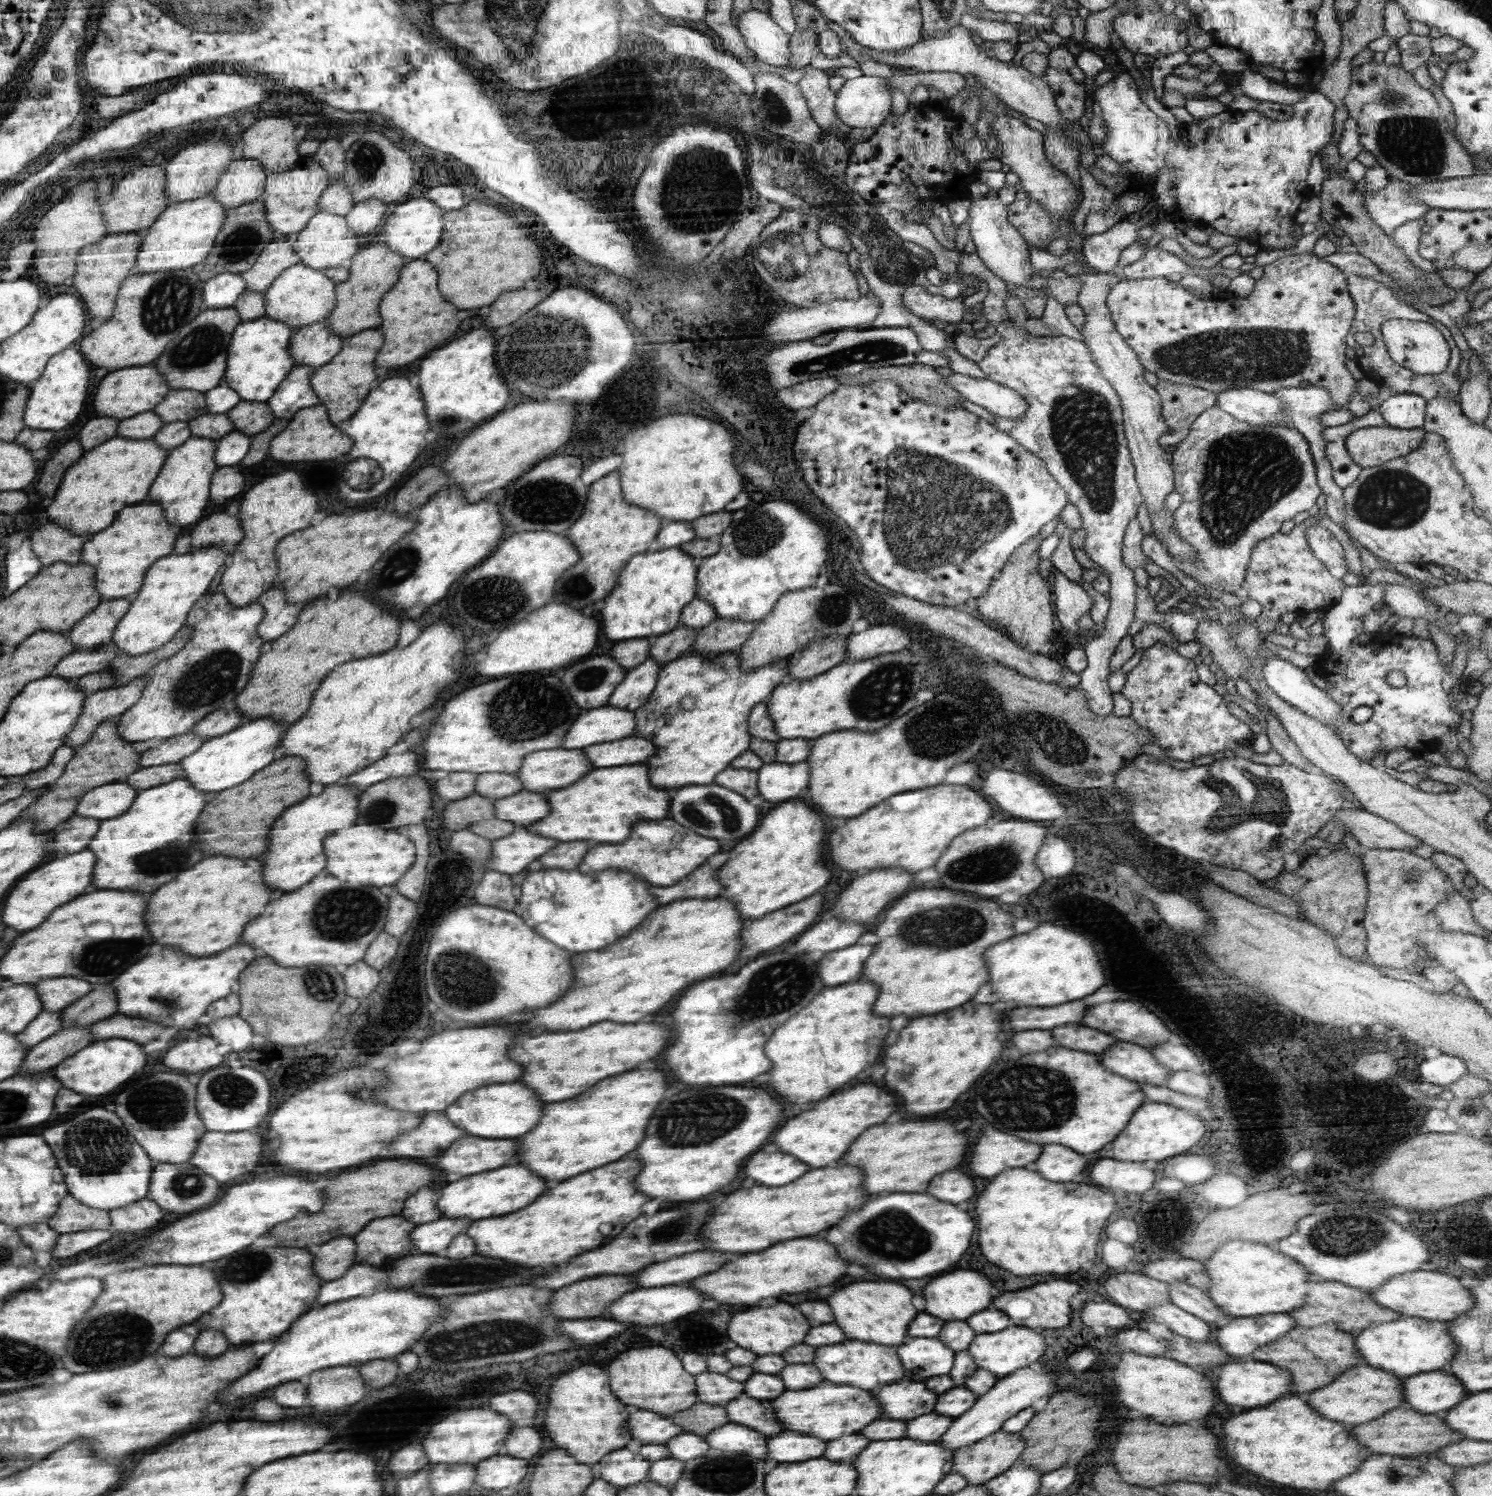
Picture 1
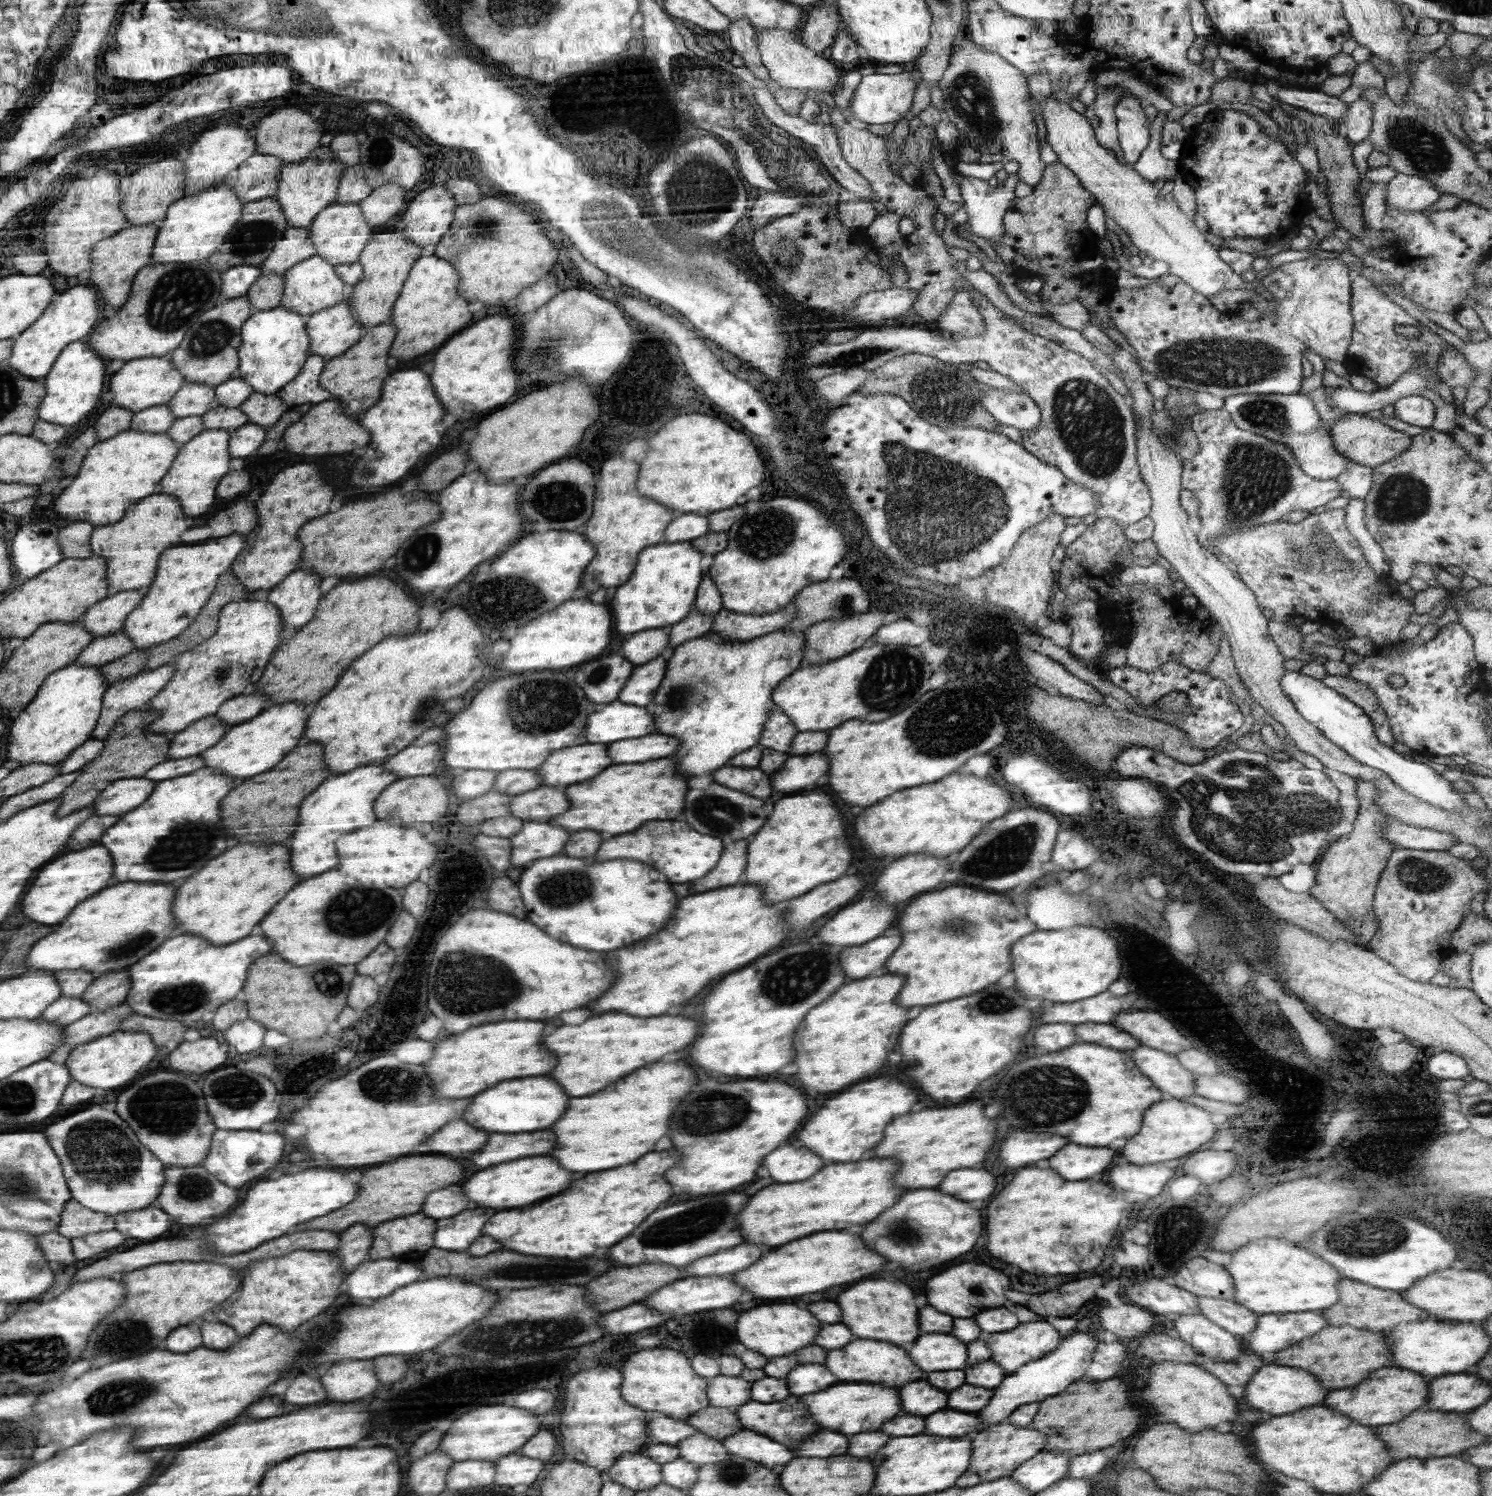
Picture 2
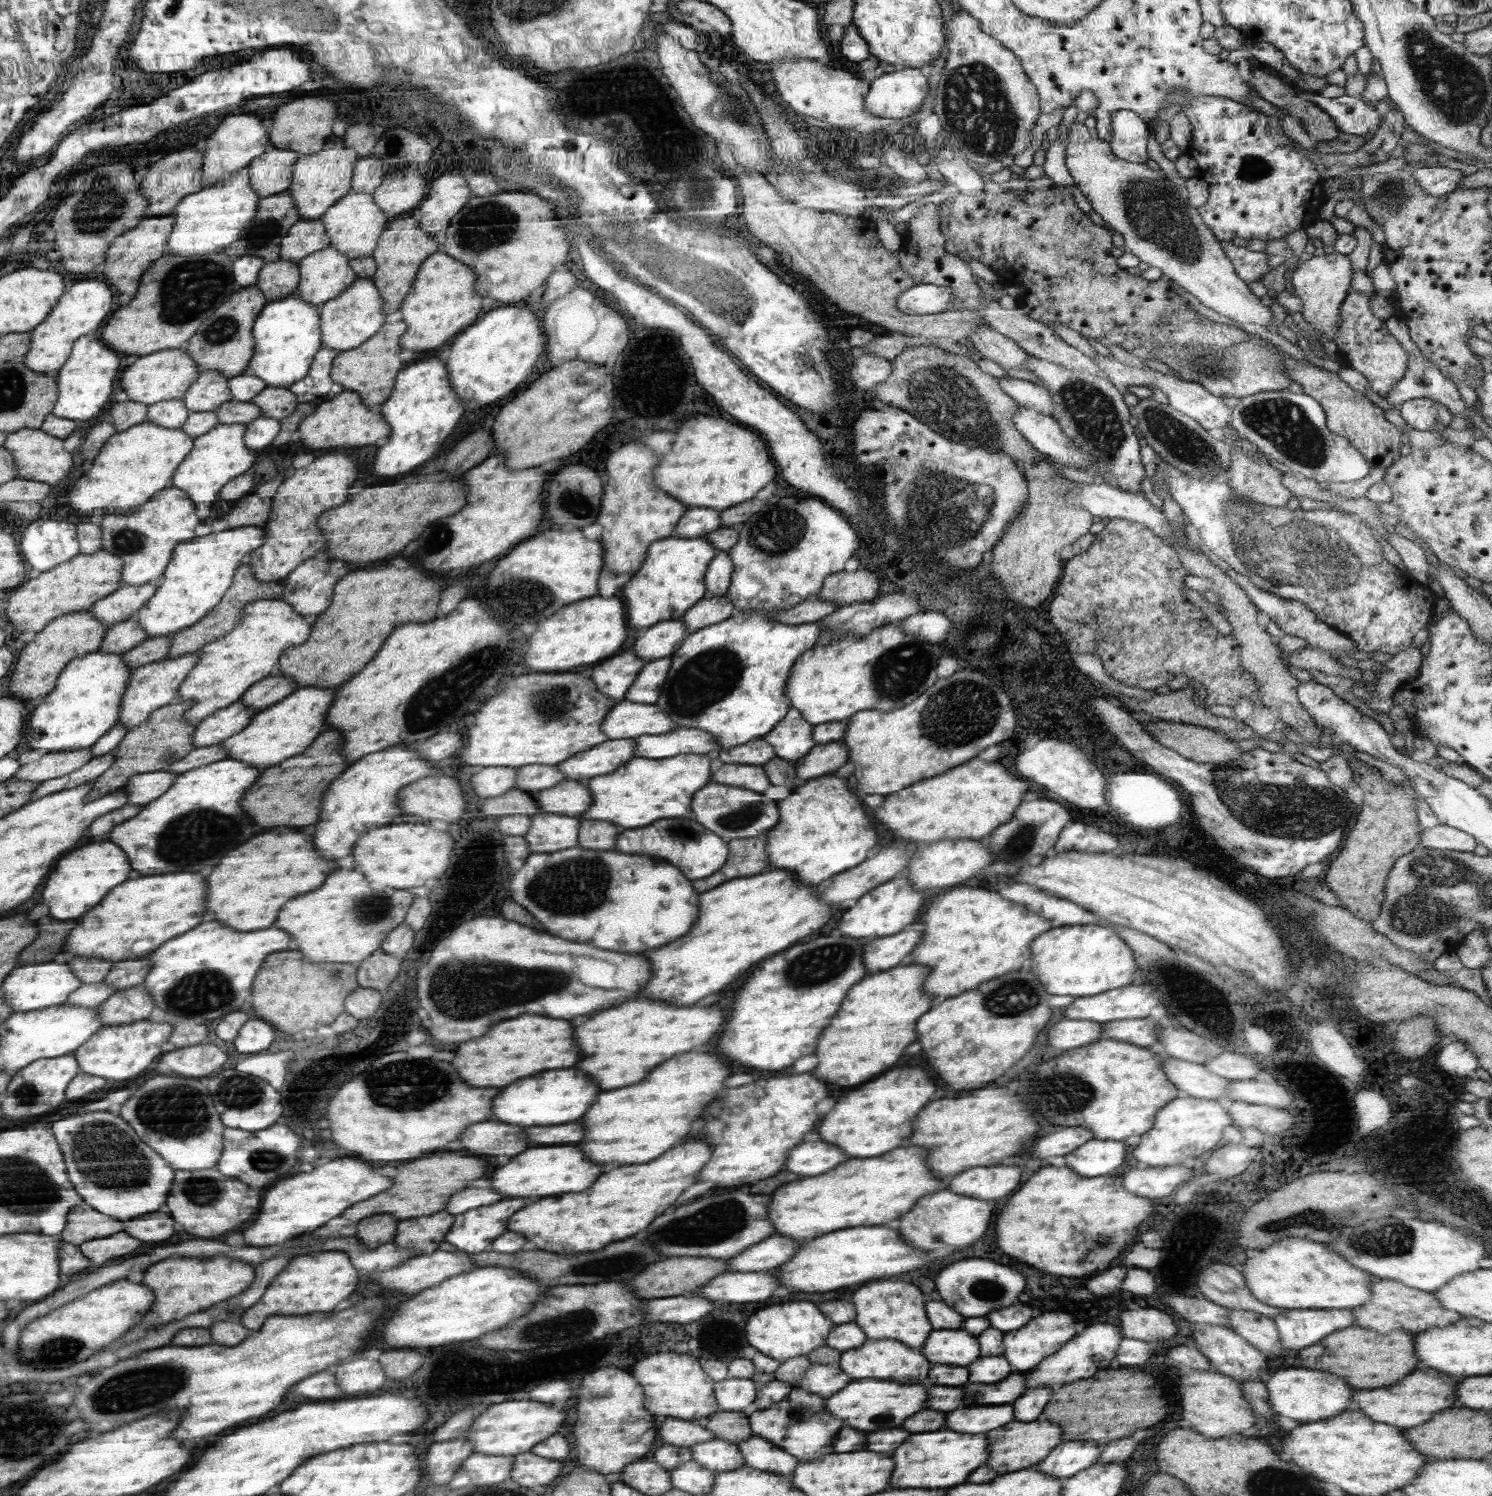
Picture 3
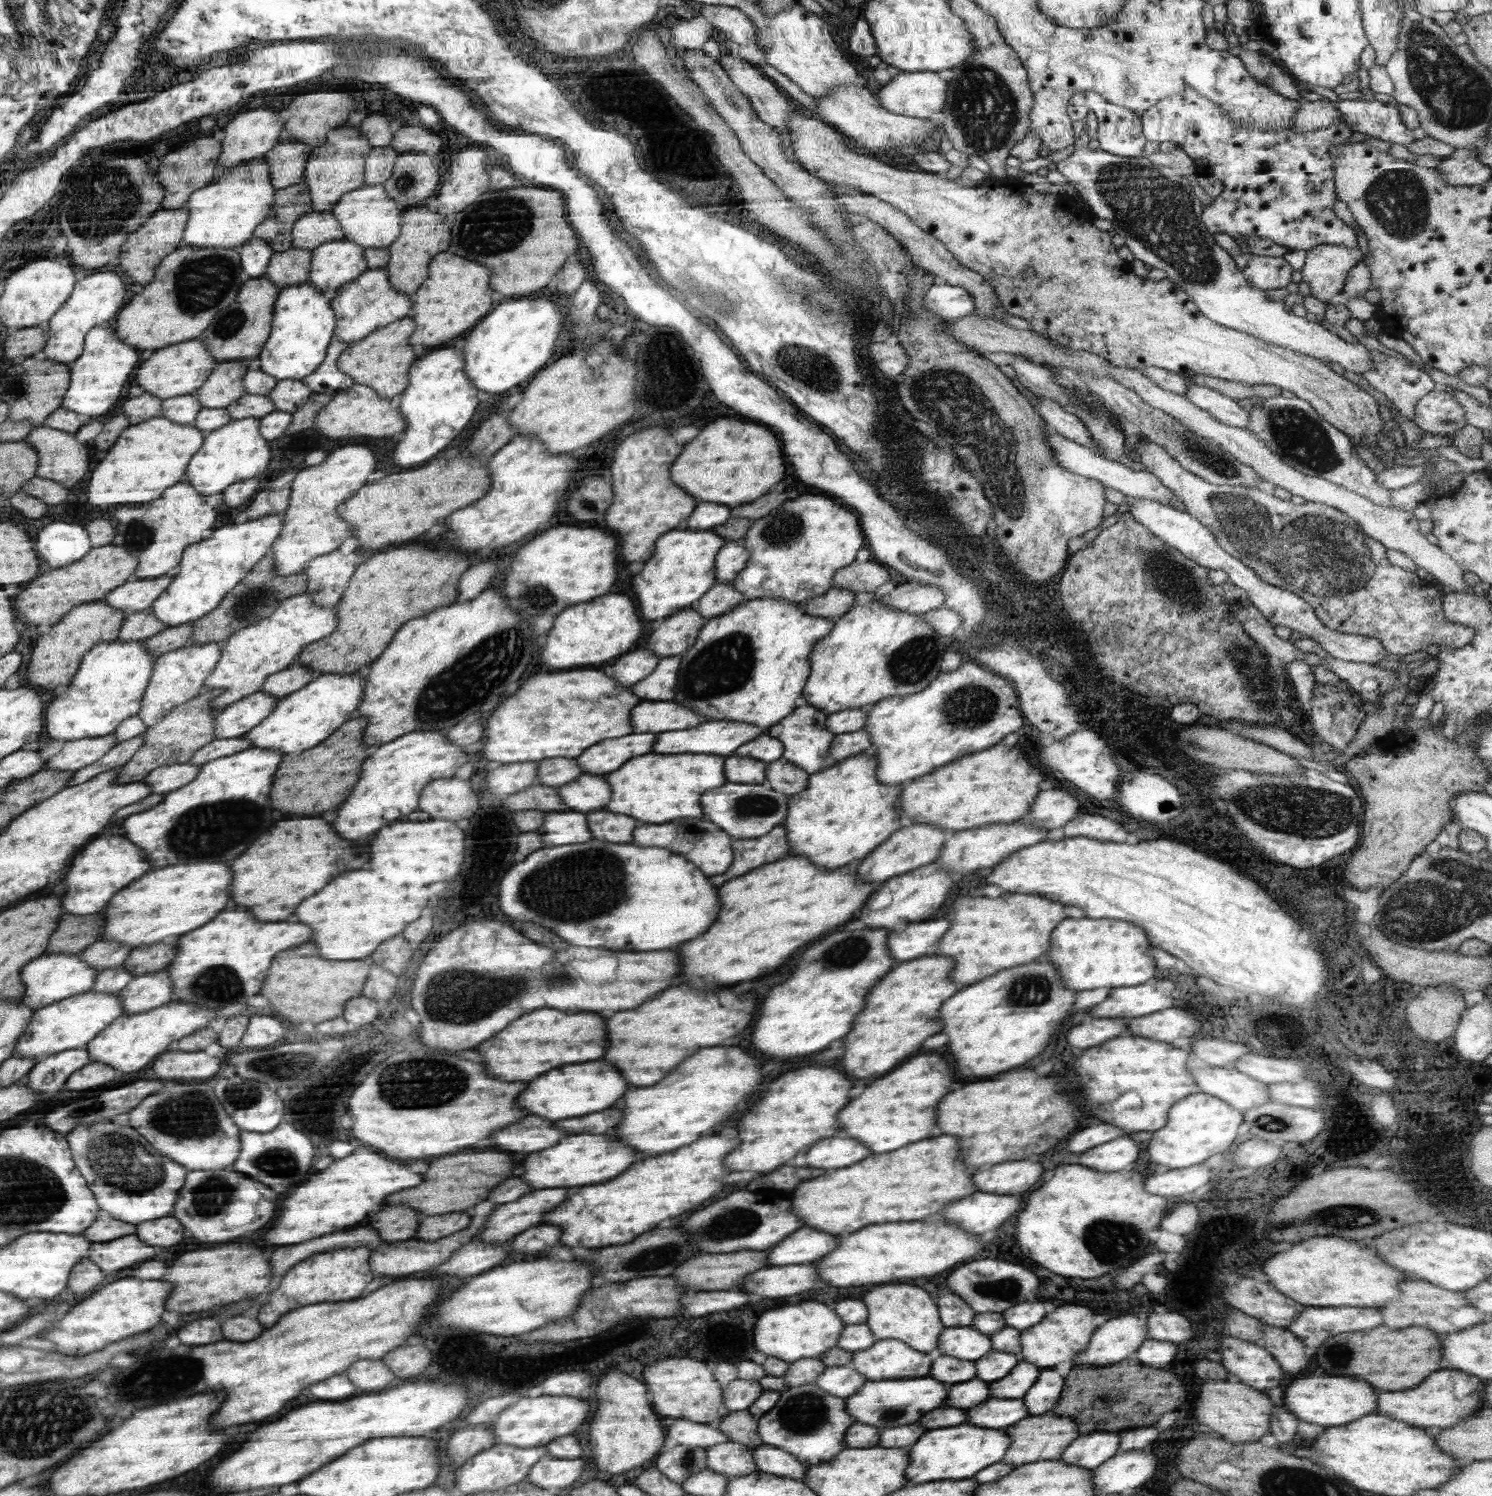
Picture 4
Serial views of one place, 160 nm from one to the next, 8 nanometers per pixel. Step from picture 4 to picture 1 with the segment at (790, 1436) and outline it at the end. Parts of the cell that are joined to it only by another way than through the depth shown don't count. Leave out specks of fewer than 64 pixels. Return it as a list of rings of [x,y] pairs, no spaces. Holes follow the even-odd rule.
[[[742,1394],[738,1400],[732,1400],[725,1408],[730,1410],[729,1419],[736,1424],[744,1424],[764,1436],[780,1434],[782,1426],[776,1422],[774,1408],[768,1400],[754,1400],[746,1394]]]

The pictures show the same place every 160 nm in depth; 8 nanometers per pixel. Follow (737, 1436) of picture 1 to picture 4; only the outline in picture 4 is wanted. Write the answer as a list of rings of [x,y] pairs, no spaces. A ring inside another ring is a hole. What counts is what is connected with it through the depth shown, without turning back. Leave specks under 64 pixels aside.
[[[762,1443],[758,1448],[752,1449],[752,1452],[757,1470],[760,1472],[792,1480],[802,1480],[806,1474],[806,1466],[780,1448]]]

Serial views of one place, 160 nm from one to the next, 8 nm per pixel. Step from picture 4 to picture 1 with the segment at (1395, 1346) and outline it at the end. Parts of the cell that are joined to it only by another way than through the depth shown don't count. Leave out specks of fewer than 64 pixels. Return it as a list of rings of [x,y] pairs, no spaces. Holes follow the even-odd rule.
[[[1336,1325],[1310,1328],[1297,1326],[1288,1330],[1288,1334],[1282,1338],[1256,1349],[1248,1358],[1270,1363],[1290,1372],[1291,1389],[1294,1394],[1296,1392],[1312,1392],[1312,1390],[1328,1386],[1344,1370],[1356,1366],[1356,1358],[1358,1358],[1358,1362],[1364,1362],[1364,1358],[1360,1354],[1356,1356],[1357,1348],[1354,1346],[1354,1342],[1353,1333],[1337,1329]]]

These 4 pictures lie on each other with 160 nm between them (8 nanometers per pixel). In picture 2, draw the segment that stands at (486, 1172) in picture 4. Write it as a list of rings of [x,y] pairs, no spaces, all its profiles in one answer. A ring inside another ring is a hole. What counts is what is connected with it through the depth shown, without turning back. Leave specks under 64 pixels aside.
[[[448,1156],[398,1158],[392,1164],[382,1164],[364,1172],[362,1180],[358,1182],[362,1186],[362,1190],[358,1192],[358,1198],[350,1206],[346,1206],[346,1210],[334,1210],[334,1214],[326,1214],[326,1218],[316,1218],[314,1222],[308,1222],[308,1228],[340,1234],[352,1224],[360,1222],[373,1229],[388,1220],[420,1212],[426,1200],[426,1194],[446,1188],[450,1184],[458,1184],[464,1178],[464,1174],[466,1174],[466,1168],[458,1160]]]

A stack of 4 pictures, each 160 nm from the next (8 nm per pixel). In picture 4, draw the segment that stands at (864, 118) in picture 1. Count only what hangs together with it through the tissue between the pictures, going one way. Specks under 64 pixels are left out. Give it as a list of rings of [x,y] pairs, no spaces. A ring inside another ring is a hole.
[[[901,71],[890,83],[881,87],[877,94],[882,106],[902,116],[930,119],[932,114],[943,112],[947,97],[947,82],[938,73]]]

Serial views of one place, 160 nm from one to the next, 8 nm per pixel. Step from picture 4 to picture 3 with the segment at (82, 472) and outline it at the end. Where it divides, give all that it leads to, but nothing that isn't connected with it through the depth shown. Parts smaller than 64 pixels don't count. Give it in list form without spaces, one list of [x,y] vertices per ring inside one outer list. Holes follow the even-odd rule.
[[[22,429],[8,433],[2,447],[12,453],[17,466],[17,475],[26,480],[45,482],[54,486],[60,480],[64,480],[74,468],[72,452],[64,448],[64,439],[56,438],[42,429]]]

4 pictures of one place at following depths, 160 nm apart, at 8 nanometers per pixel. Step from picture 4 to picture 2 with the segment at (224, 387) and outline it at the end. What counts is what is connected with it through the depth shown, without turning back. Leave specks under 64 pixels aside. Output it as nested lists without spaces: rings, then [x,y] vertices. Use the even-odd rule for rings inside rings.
[[[185,382],[168,404],[177,418],[202,416],[220,405],[215,386],[196,382]]]

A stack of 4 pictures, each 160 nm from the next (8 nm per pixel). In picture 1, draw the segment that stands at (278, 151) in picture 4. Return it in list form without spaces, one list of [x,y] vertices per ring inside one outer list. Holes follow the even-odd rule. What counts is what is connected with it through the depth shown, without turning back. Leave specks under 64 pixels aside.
[[[240,159],[229,164],[229,168],[222,173],[221,180],[217,187],[210,194],[218,199],[226,209],[237,206],[248,205],[251,202],[261,200],[265,194],[265,181],[268,180],[268,173],[259,160]]]

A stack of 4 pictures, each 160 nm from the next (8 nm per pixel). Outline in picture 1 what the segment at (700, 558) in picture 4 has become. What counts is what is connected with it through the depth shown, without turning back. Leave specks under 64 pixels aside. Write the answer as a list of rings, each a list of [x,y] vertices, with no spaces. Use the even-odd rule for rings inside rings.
[[[680,547],[650,549],[630,558],[618,577],[614,594],[606,598],[600,612],[602,628],[608,638],[630,639],[657,637],[680,625],[682,609],[697,597],[697,569],[693,555]]]

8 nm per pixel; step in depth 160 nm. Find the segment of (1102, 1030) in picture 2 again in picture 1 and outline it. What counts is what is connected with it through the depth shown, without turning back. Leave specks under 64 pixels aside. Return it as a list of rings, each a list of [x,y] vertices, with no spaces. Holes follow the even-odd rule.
[[[1078,1024],[1054,1028],[1052,1034],[1054,1034],[1056,1044],[1072,1050],[1093,1052],[1098,1055],[1118,1041],[1114,1035],[1086,1025],[1078,1026]]]

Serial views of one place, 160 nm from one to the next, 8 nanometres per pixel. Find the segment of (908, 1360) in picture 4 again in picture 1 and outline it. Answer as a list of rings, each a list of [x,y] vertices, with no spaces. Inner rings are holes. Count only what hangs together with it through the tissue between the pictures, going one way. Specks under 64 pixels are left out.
[[[848,1340],[842,1344],[834,1344],[834,1346],[820,1346],[816,1350],[814,1364],[820,1368],[822,1376],[828,1382],[858,1386],[862,1390],[874,1390],[878,1386],[886,1386],[886,1382],[896,1382],[896,1380],[904,1378],[902,1362],[900,1362],[896,1350],[890,1346],[874,1344],[874,1342]]]

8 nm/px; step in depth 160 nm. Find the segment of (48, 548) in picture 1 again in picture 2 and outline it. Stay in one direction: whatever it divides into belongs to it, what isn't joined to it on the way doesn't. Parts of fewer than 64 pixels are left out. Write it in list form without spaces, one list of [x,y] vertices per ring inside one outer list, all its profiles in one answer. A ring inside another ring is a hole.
[[[76,522],[70,526],[60,526],[58,542],[65,558],[90,558],[92,550],[92,524]]]

